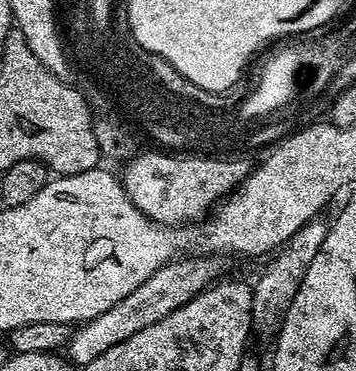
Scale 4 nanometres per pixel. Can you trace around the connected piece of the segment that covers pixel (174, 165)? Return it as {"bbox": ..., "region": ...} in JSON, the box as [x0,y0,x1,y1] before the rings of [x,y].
{"bbox":[127,156,249,225],"region":[[[148,156],[139,159],[131,167],[127,175],[128,191],[135,197],[136,203],[139,203],[143,210],[149,212],[149,217],[154,223],[164,225],[195,225],[200,221],[206,220],[212,214],[213,208],[220,201],[227,198],[249,174],[247,159],[239,158],[235,163],[206,163],[199,160],[164,159],[158,156]]]}

